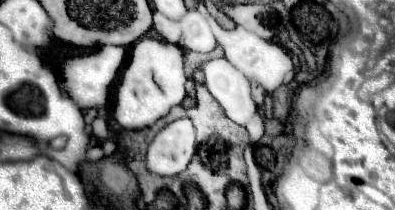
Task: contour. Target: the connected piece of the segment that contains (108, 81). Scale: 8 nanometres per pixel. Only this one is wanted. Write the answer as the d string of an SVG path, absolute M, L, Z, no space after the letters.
M105 45L97 53L83 55L83 57L71 57L61 65L61 89L81 107L81 109L91 109L91 107L103 107L107 105L109 99L109 89L125 61L125 49L117 45Z

